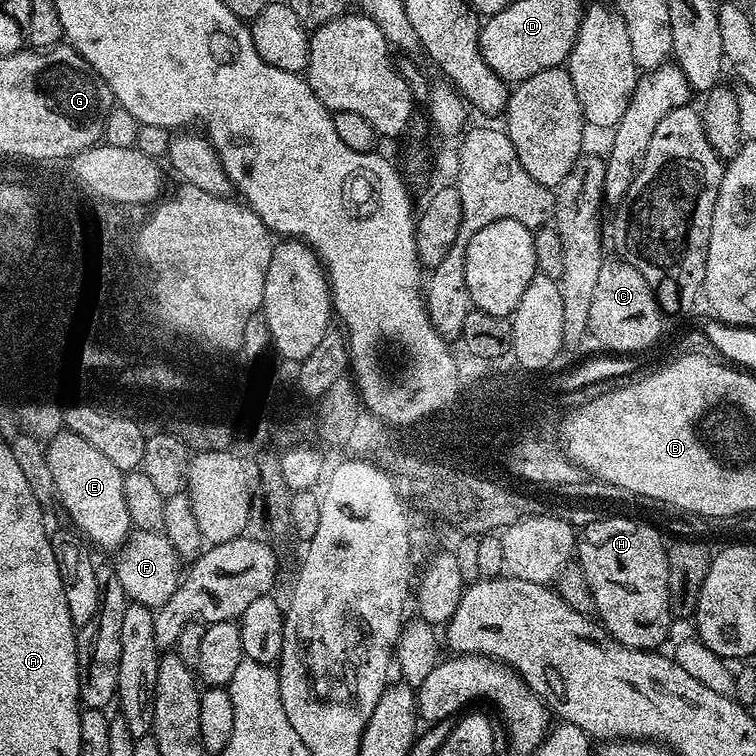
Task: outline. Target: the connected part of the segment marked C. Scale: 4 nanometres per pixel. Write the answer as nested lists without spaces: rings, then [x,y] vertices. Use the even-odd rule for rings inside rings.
[[[619,258],[605,259],[602,270],[598,270],[598,282],[594,286],[594,298],[590,298],[588,330],[591,339],[596,339],[604,347],[602,349],[612,354],[640,352],[643,348],[650,347],[659,338],[660,319],[662,319],[660,303],[656,301],[656,296],[646,282],[646,278],[642,278],[642,274],[638,274],[638,270],[634,270],[634,266],[630,266],[625,260]]]

